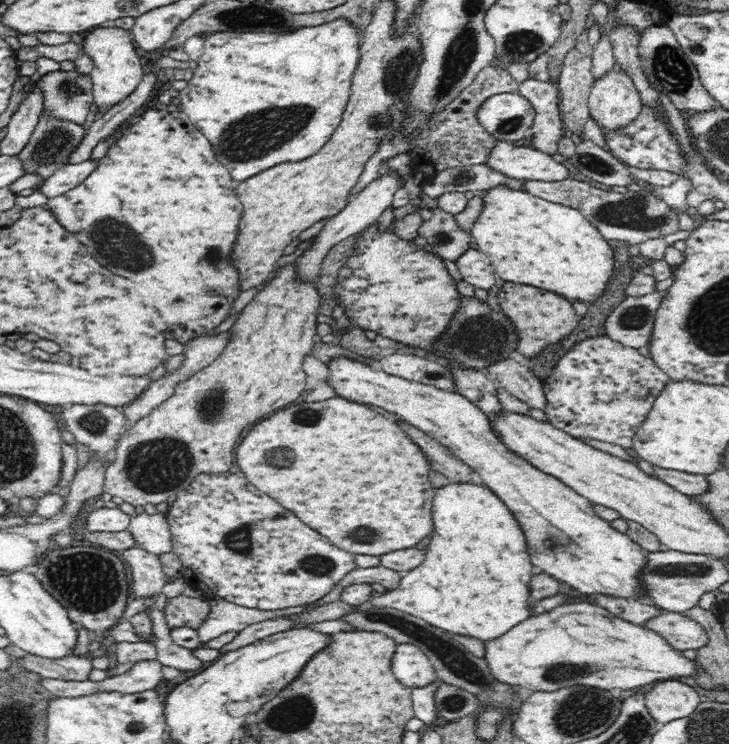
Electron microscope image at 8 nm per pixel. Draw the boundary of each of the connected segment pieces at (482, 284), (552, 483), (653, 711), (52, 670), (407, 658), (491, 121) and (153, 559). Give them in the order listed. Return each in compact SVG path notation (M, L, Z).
M468 249L456 262L464 281L488 291L495 287L496 273L488 255L478 249Z
M344 356L332 357L326 366L328 376L324 382L333 389L336 396L342 396L358 404L380 406L392 414L398 414L404 422L437 439L462 462L470 465L474 472L478 472L483 484L504 502L506 508L510 509L510 513L518 521L522 533L526 536L532 564L538 566L542 573L554 577L557 581L565 582L582 594L606 594L608 597L632 598L648 602L647 590L641 580L643 568L648 566L647 551L626 533L616 530L607 520L601 519L595 513L594 504L590 500L578 495L562 481L538 470L524 458L510 451L494 433L488 415L466 397L452 390L445 391L427 384L402 380L400 376L388 374Z
M678 679L656 683L650 692L645 693L644 698L646 709L654 720L662 725L690 716L700 703L696 690Z
M28 653L23 659L14 659L14 665L39 674L41 678L62 681L89 681L92 659L88 655L70 655L61 659L44 659Z
M399 644L392 660L392 670L404 686L424 688L438 680L429 658L412 644Z
M519 92L502 93L484 101L477 119L496 140L514 143L529 136L535 110Z
M136 546L122 551L122 556L132 569L132 578L137 582L131 588L136 599L156 596L169 581L158 555Z

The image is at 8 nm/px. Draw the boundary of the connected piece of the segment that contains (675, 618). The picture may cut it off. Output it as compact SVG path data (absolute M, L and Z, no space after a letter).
M667 611L647 620L644 626L663 636L679 651L698 650L709 643L705 628L686 614Z

